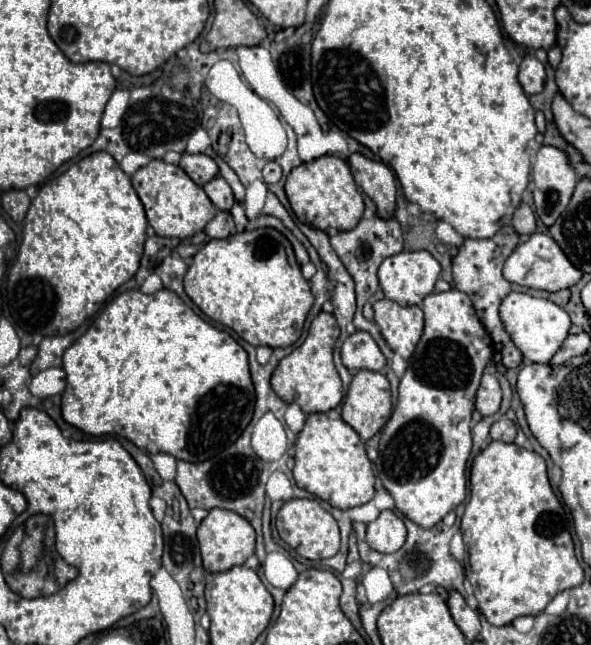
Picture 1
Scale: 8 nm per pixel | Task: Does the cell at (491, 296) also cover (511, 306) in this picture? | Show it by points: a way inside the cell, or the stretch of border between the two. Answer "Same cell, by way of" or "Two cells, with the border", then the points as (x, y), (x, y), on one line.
Two cells, with the border (525, 359), (503, 324), (499, 312), (502, 301), (510, 293), (518, 292), (549, 299), (558, 305), (564, 306)

